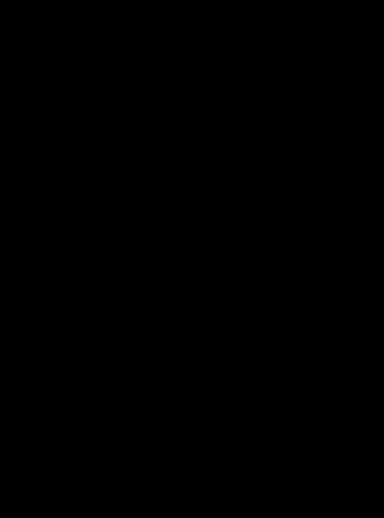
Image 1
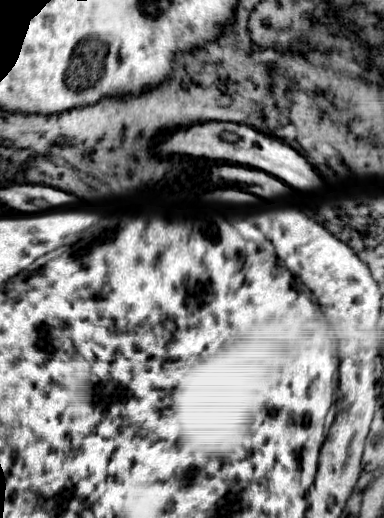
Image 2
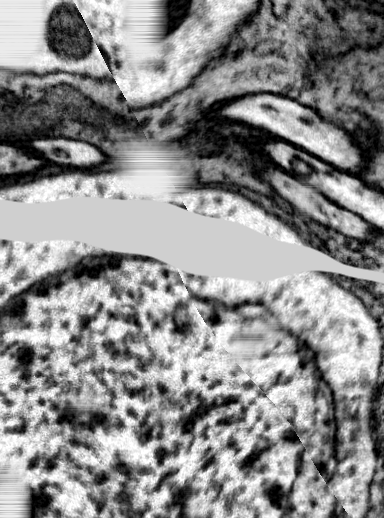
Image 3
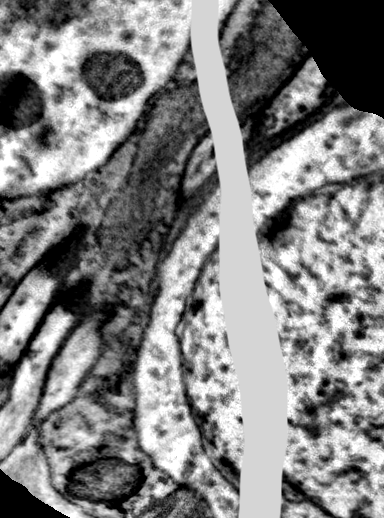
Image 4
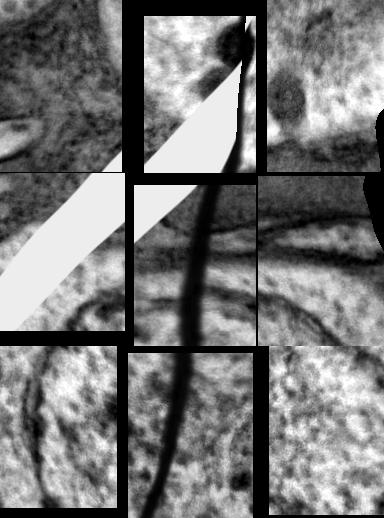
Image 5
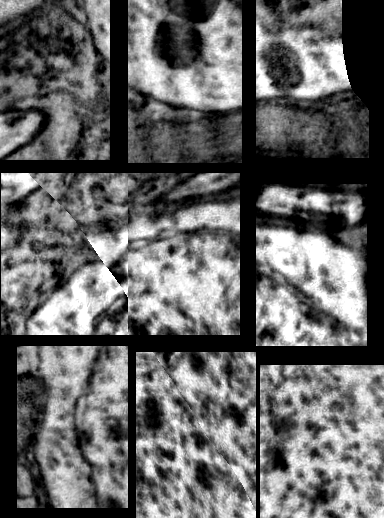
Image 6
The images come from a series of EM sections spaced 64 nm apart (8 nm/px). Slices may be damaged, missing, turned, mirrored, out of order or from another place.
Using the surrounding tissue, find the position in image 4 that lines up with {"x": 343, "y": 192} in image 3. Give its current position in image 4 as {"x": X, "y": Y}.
{"x": 42, "y": 348}

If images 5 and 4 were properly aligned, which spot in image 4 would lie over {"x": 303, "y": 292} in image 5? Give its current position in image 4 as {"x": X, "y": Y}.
{"x": 304, "y": 175}

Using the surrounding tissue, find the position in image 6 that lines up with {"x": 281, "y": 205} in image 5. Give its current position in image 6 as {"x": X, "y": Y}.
{"x": 285, "y": 140}

